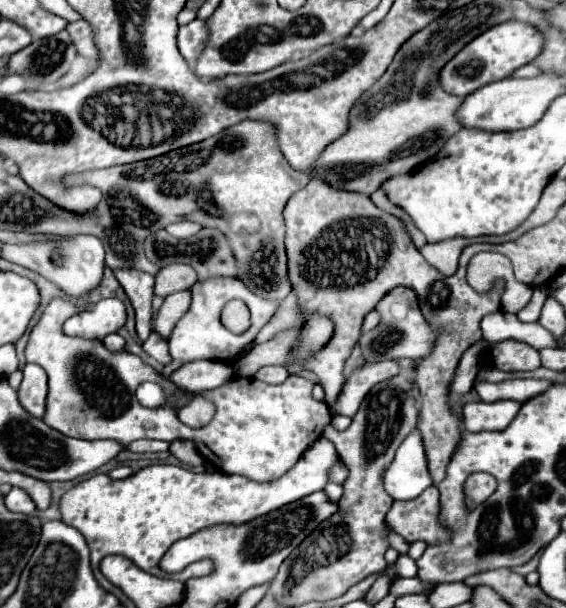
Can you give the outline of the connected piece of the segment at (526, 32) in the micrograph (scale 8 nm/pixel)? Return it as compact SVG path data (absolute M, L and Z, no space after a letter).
M509 20L509 22L497 24L489 28L485 34L477 36L473 42L469 42L469 46L465 46L465 50L461 50L461 54L457 54L453 62L449 62L441 70L441 86L445 86L449 94L457 94L465 98L477 88L491 84L495 80L507 78L517 68L533 62L543 52L543 46L545 46L545 38L541 30L537 30L527 22Z

